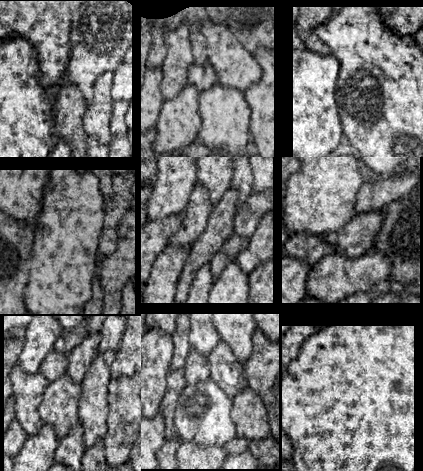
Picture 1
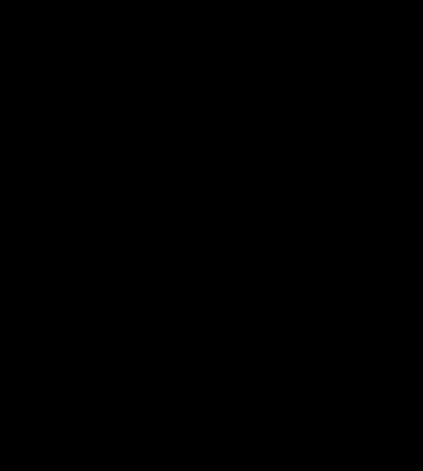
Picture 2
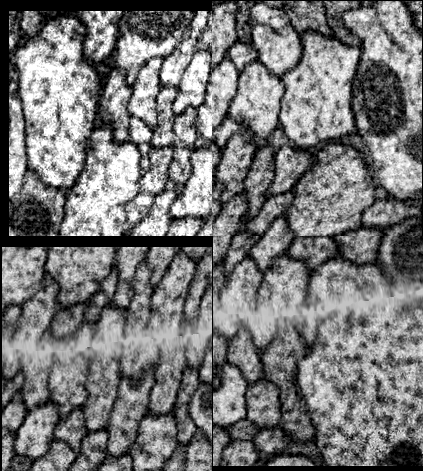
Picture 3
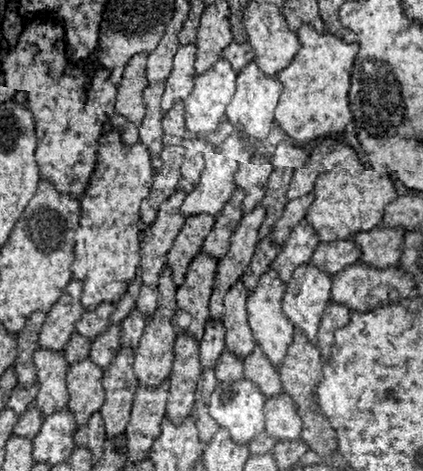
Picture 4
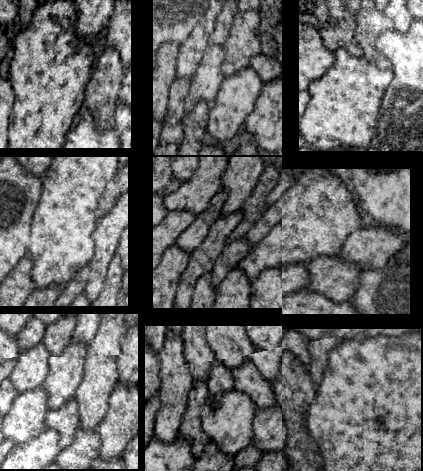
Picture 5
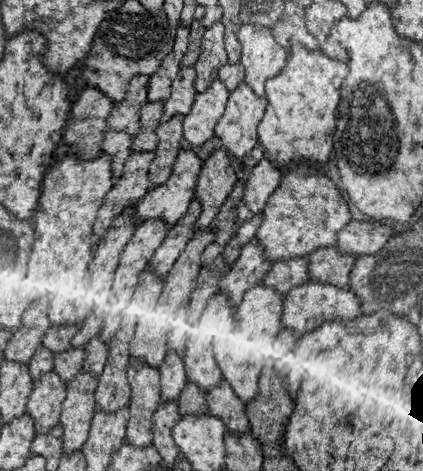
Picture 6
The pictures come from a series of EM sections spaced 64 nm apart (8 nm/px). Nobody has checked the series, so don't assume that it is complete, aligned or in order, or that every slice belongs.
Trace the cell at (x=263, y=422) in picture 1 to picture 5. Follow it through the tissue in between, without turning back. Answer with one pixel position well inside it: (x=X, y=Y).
(x=273, y=431)

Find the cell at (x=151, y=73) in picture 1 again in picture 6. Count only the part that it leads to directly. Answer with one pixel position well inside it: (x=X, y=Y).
(x=183, y=94)

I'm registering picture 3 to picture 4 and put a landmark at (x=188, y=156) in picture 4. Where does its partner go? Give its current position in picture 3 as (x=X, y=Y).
(x=176, y=160)

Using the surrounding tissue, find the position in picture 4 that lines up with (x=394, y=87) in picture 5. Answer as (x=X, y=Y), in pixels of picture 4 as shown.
(x=362, y=65)

